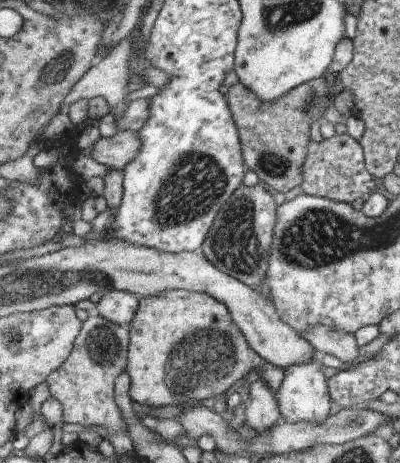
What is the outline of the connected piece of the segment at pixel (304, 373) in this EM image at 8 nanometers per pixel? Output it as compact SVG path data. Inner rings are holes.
M323 351L306 364L300 366L289 366L284 369L285 376L279 389L279 398L277 398L278 410L281 419L295 424L297 422L309 422L320 424L327 419L331 413L331 396L327 387L328 378L321 371L320 358Z

